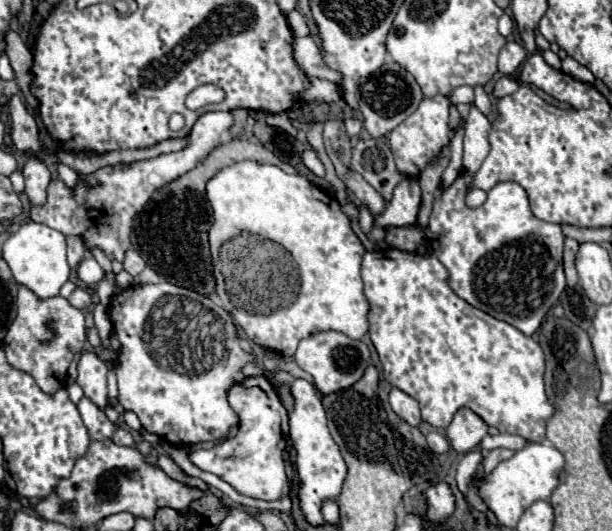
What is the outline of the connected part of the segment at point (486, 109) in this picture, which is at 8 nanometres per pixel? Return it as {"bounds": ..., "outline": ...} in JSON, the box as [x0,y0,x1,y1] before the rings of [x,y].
{"bounds":[473,86,493,116],"outline":[[[477,86],[475,88],[475,102],[473,102],[485,116],[489,116],[491,112],[493,112],[493,100],[491,100],[491,96],[487,96],[485,94],[485,90],[483,90],[483,86]]]}

